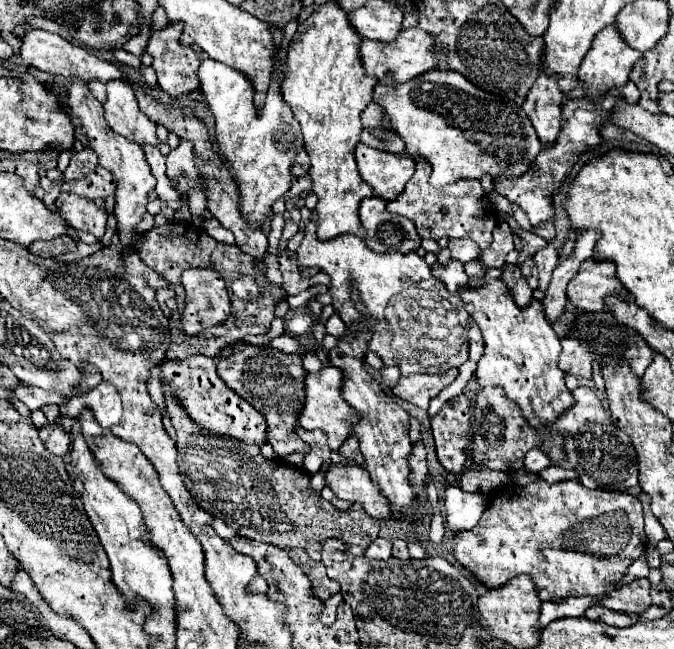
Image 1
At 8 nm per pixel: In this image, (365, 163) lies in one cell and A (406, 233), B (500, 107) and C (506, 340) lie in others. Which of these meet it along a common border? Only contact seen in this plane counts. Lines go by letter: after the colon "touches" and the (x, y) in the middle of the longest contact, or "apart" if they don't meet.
A: touches (380, 196)
B: touches (410, 155)
C: apart

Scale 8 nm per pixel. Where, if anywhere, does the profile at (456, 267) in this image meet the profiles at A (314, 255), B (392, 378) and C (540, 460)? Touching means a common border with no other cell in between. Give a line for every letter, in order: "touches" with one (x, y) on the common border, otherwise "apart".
A: touches (441, 282)
B: apart
C: apart

